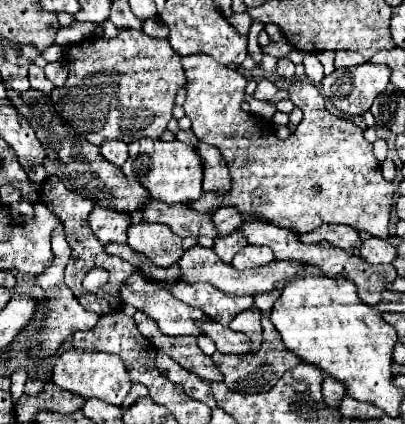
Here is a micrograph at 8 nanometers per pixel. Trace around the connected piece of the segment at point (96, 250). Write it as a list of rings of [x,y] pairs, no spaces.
[[[50,175],[42,185],[42,194],[40,193],[41,200],[48,209],[58,215],[58,219],[64,223],[64,231],[66,231],[66,239],[72,247],[72,255],[70,255],[70,261],[66,265],[66,285],[72,289],[72,293],[76,297],[80,295],[90,295],[90,293],[84,293],[82,289],[82,279],[86,275],[86,271],[90,271],[92,267],[104,267],[110,271],[110,279],[108,279],[108,285],[114,285],[114,283],[122,283],[126,277],[130,277],[132,273],[140,273],[144,275],[140,269],[128,265],[126,261],[118,259],[118,257],[112,257],[108,253],[104,253],[104,247],[100,245],[100,241],[96,239],[96,235],[92,233],[92,229],[88,227],[88,213],[92,211],[92,201],[84,199],[82,195],[76,195],[74,191],[67,189],[64,183],[55,175]]]

